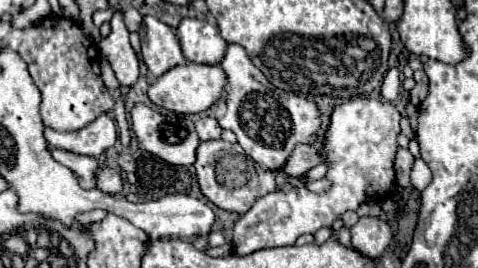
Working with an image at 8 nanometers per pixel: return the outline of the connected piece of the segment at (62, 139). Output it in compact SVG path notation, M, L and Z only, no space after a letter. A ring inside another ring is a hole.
M99 115L93 123L73 133L59 133L51 127L45 127L43 133L49 145L89 157L99 157L117 141L115 121L109 119L107 115Z

